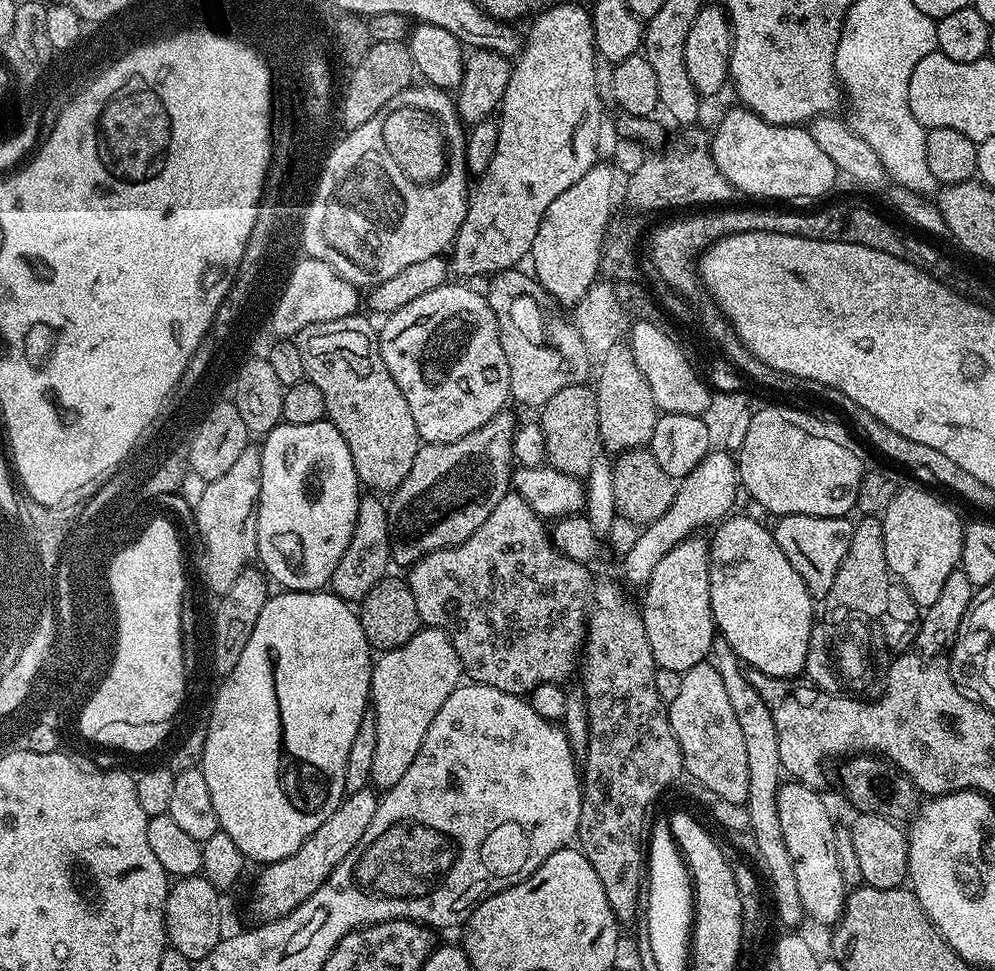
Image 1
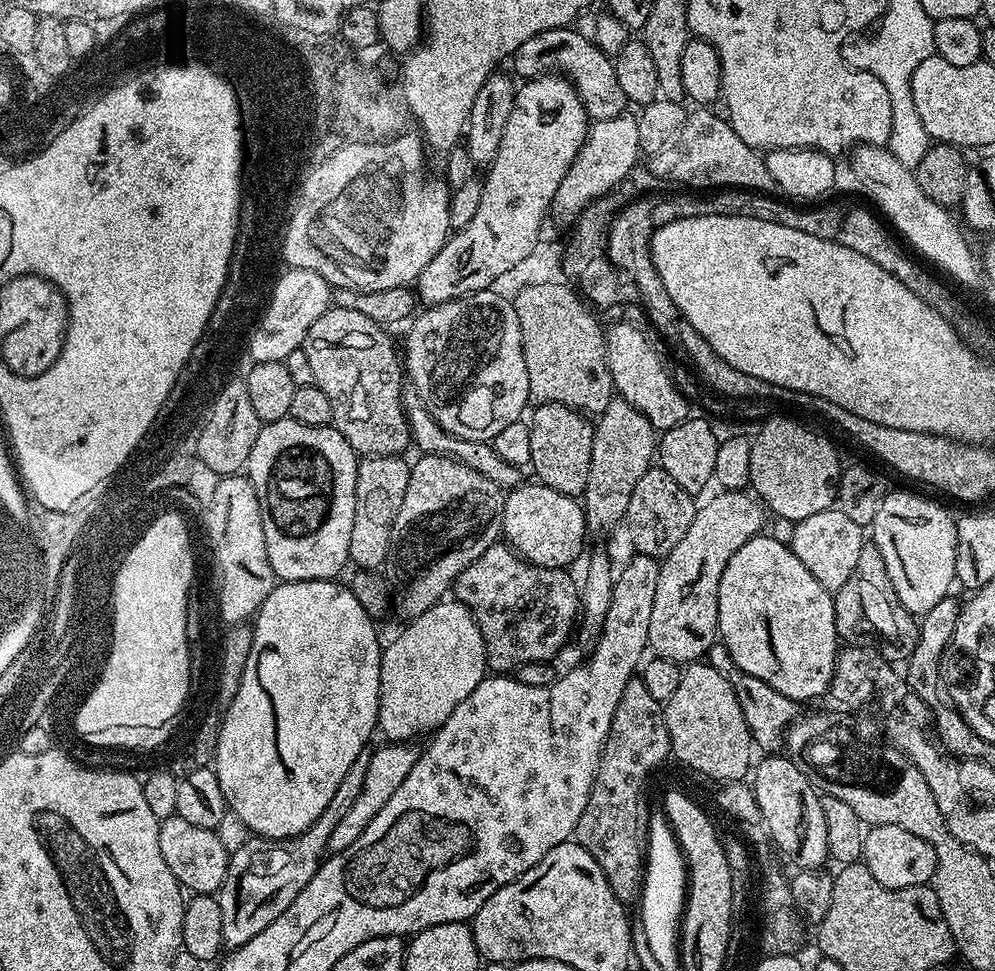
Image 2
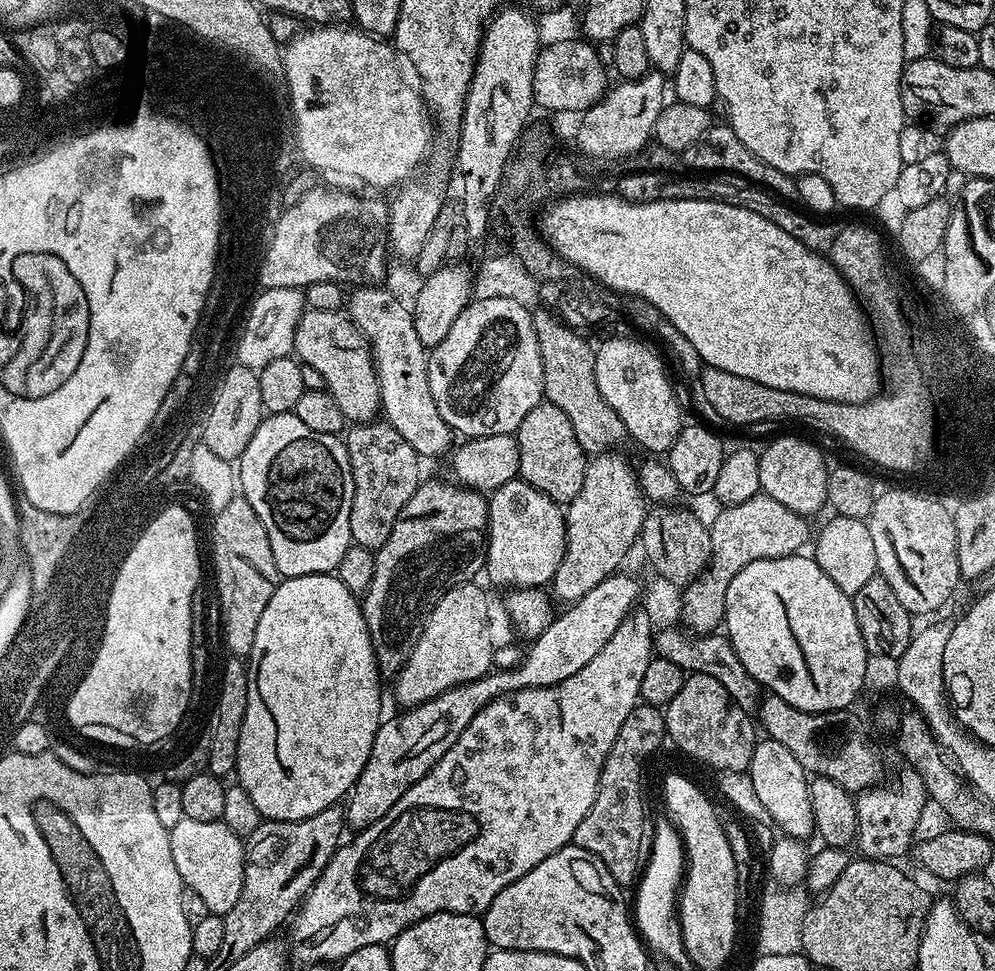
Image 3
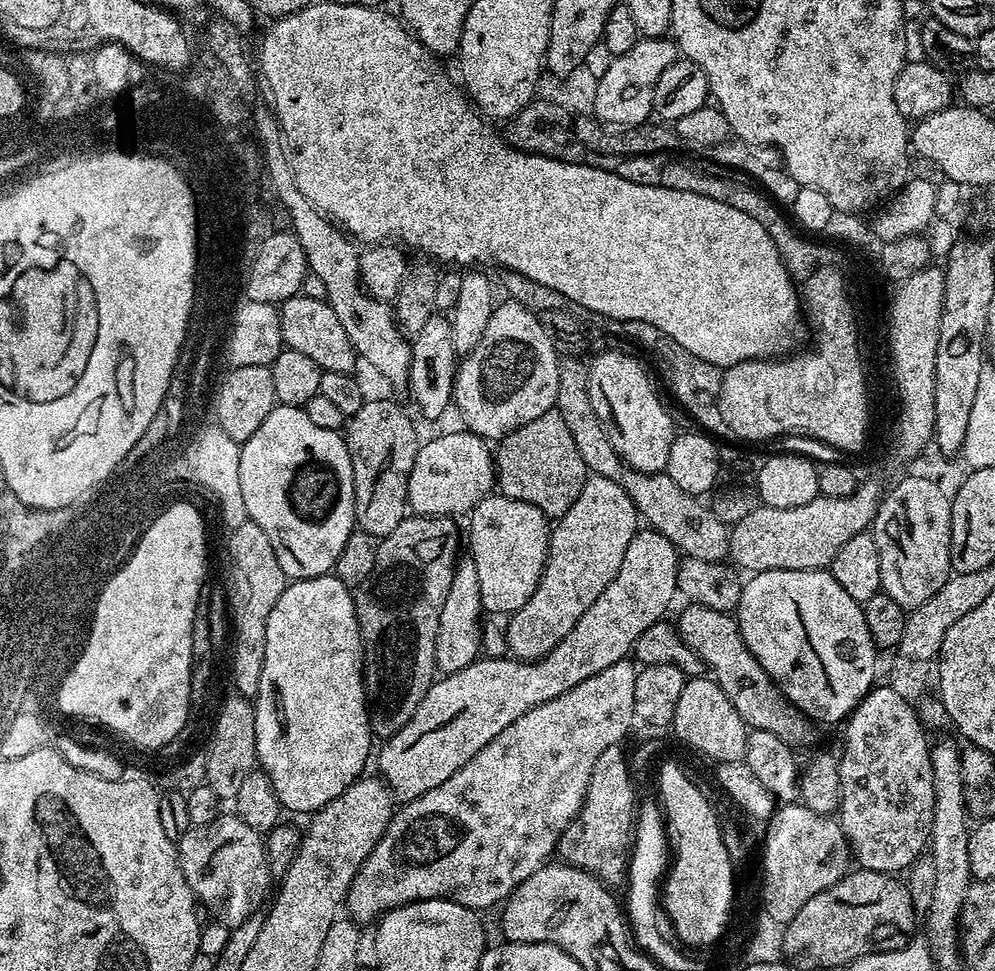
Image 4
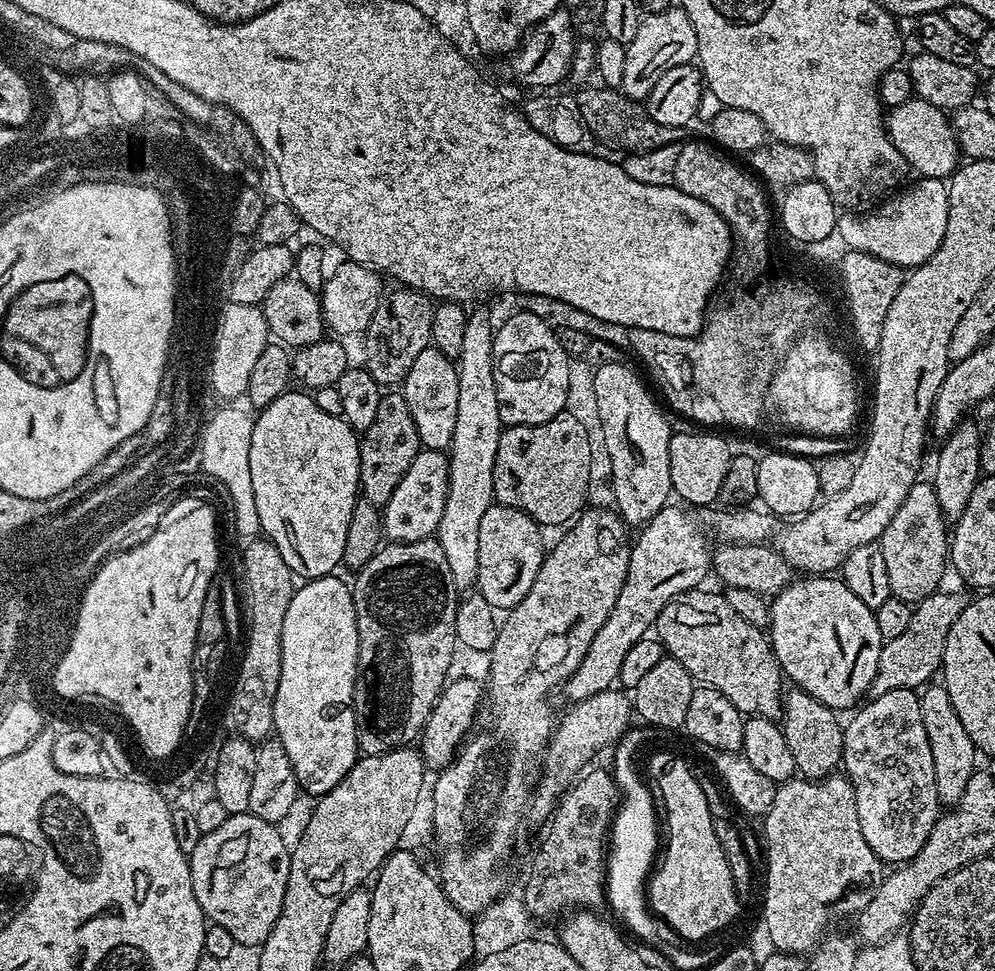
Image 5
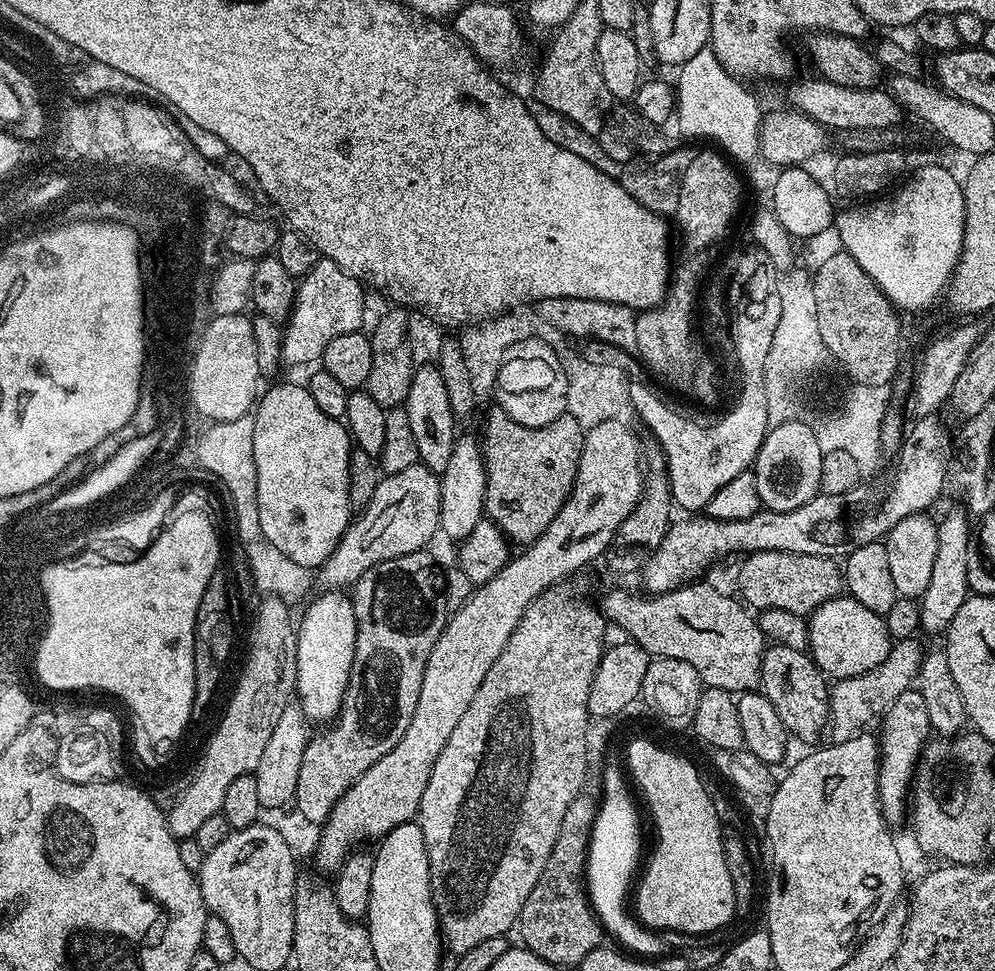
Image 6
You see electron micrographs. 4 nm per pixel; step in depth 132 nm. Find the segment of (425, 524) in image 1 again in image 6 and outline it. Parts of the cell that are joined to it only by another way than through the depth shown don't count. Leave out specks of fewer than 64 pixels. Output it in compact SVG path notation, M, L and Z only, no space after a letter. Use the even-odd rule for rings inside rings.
M421 550L378 562L378 566L370 566L366 574L359 576L351 589L356 649L340 715L331 726L309 739L294 797L294 808L315 826L323 825L342 794L382 754L390 754L398 746L410 726L410 718L414 718L430 650L434 650L434 642L438 642L450 615L445 577L441 569L436 569L436 560L430 553Z

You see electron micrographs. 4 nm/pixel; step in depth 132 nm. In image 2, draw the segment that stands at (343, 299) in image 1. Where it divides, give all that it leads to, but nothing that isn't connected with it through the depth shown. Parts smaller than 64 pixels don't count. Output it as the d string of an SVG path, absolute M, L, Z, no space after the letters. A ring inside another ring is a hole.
M288 268L280 277L275 277L270 288L269 299L272 301L271 311L264 319L263 327L256 332L256 337L247 337L248 352L255 363L283 362L290 350L301 347L308 337L310 326L326 314L332 304L332 288L321 284L320 279L308 275L301 268Z

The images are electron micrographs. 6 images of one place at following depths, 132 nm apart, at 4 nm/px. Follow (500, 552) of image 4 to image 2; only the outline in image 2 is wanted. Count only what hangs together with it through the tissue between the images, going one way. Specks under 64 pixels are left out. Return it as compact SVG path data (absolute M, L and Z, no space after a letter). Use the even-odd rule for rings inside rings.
M521 482L504 498L499 522L503 539L516 555L543 568L567 569L584 552L584 535L589 535L584 521L584 505L577 497L550 490L539 482Z

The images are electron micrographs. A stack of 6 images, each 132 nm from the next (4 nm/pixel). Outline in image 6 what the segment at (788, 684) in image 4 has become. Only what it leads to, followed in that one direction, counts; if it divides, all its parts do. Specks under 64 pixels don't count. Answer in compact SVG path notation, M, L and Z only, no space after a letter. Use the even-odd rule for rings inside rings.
M841 594L818 606L808 620L808 646L812 660L833 681L845 680L866 670L874 670L878 662L886 658L892 649L893 639L889 636L884 617L866 610L862 602L853 596Z

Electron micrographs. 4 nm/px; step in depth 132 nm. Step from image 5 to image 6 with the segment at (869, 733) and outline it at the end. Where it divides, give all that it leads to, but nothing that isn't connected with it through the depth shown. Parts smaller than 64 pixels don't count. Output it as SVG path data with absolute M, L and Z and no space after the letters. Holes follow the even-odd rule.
M911 688L899 695L884 714L882 734L879 733L879 796L881 814L890 824L905 819L908 810L908 799L911 793L912 779L916 773L920 756L931 735L931 724L919 689Z

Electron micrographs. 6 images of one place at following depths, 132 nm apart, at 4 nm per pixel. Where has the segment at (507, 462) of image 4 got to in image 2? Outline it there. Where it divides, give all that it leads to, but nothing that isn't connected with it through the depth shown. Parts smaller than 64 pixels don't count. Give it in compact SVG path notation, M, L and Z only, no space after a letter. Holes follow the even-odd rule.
M558 402L535 405L531 412L532 420L528 424L532 459L530 468L536 471L535 479L550 490L583 497L590 478L593 421L585 413L575 412L570 406L562 406Z

